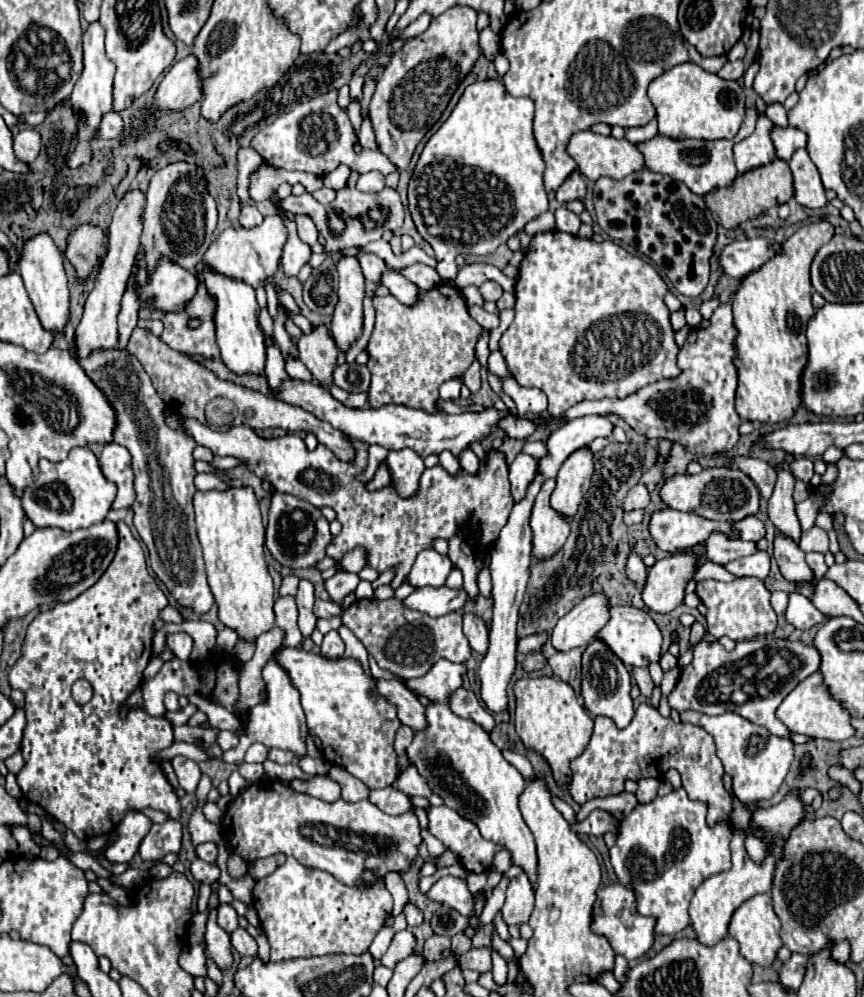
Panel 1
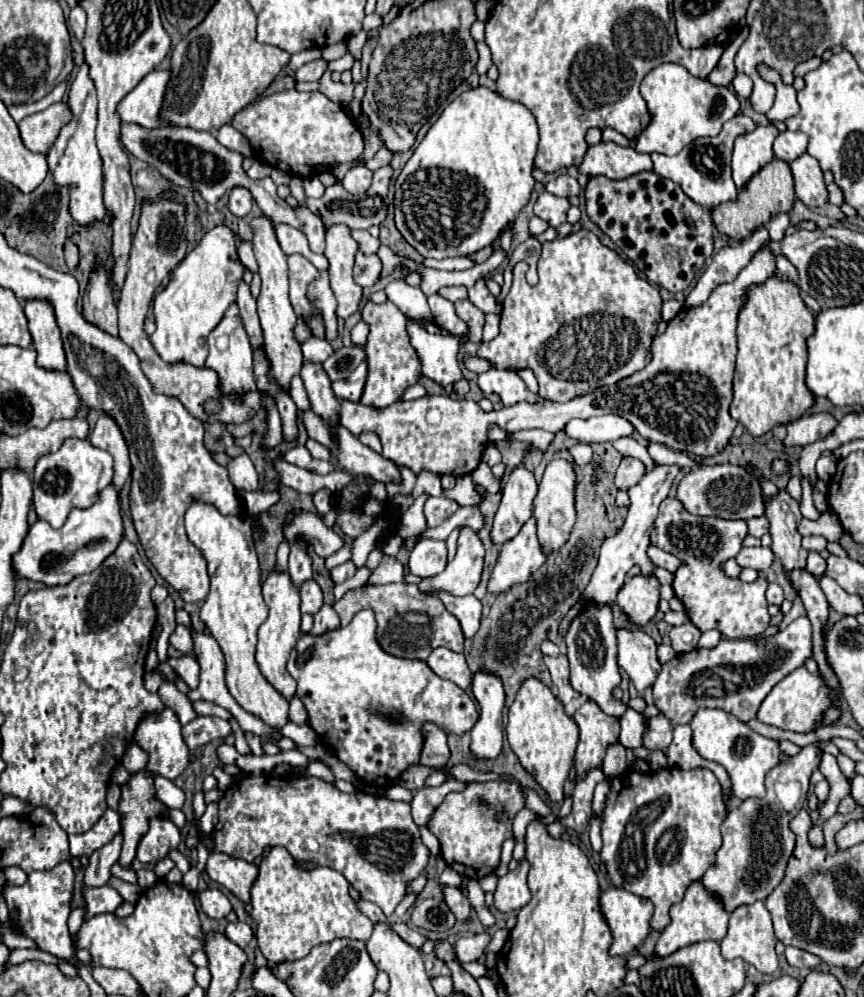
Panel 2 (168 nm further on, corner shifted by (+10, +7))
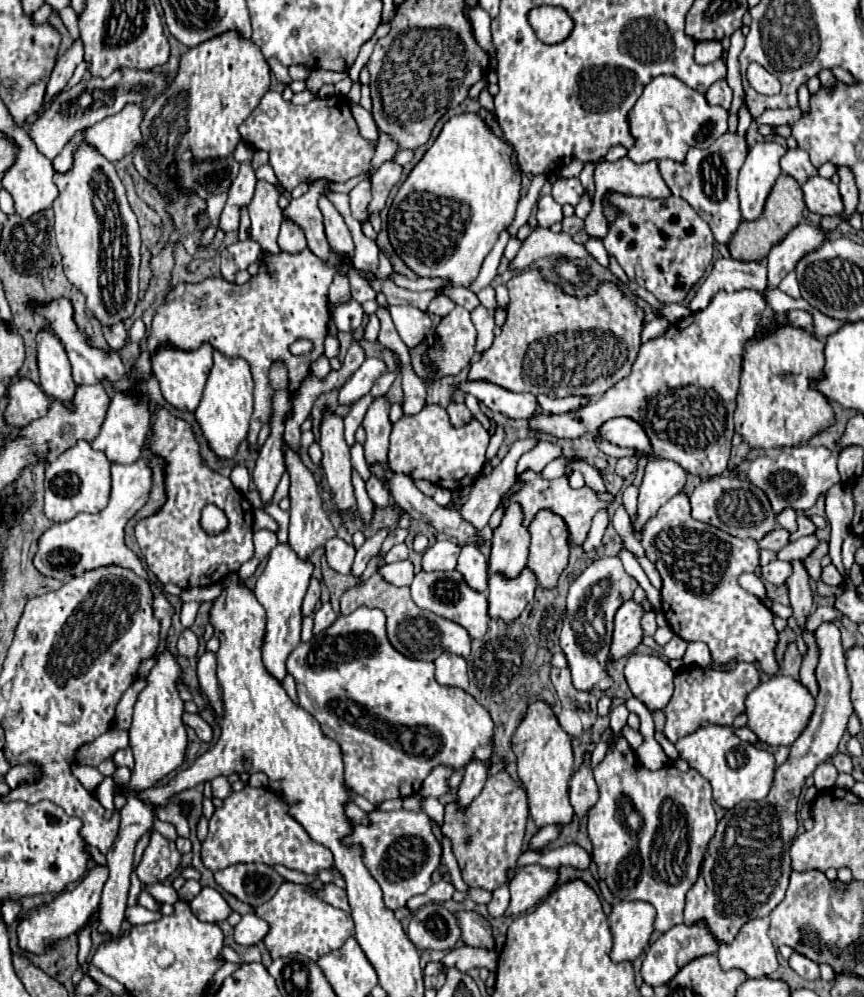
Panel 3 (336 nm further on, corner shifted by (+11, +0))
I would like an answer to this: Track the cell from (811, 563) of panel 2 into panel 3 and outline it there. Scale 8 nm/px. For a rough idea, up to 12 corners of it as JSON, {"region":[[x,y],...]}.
{"region":[[834,565],[822,569],[826,585],[840,585],[842,575]]}

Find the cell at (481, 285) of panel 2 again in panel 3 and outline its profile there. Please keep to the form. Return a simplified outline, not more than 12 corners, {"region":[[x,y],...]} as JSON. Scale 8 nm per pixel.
{"region":[[472,311],[476,353],[484,353],[494,339],[494,311]]}

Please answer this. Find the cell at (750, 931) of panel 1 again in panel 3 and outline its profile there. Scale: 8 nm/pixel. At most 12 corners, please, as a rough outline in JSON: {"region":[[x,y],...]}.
{"region":[[768,917],[718,949],[720,967],[762,979],[778,969]]}

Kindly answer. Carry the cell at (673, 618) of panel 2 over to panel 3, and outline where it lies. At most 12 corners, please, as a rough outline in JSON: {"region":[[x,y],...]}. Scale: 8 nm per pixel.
{"region":[[658,613],[658,631],[654,641],[664,647],[672,637],[664,615]]}

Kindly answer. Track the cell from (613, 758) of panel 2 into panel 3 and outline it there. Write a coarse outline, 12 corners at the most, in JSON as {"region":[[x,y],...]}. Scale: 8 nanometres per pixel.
{"region":[[626,705],[614,707],[610,713],[610,727],[620,733],[626,719]]}

